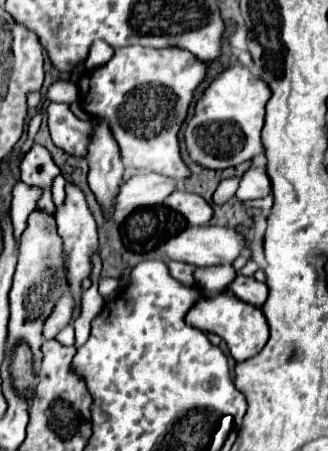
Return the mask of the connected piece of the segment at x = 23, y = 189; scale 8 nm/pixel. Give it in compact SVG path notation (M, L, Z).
M19 182L13 188L13 204L11 204L11 222L15 238L21 236L21 232L27 228L27 218L35 210L37 200L37 188L29 188L27 184Z

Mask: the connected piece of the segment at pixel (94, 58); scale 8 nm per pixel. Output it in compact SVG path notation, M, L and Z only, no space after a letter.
M103 40L95 42L95 44L91 46L89 58L87 58L87 62L85 62L85 70L87 70L87 72L93 72L93 70L101 68L103 64L107 64L107 60L109 60L111 56L113 56L113 48L111 48L107 42L103 42Z

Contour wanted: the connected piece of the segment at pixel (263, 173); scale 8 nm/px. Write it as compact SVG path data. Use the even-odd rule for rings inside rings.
M251 166L241 184L239 184L239 190L237 190L237 198L241 202L247 202L247 200L257 200L257 198L265 198L269 194L269 188L271 188L271 180L267 176L267 170L265 166L263 168L255 168Z

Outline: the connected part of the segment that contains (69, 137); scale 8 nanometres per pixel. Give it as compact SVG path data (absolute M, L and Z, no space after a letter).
M53 102L47 114L49 114L49 132L53 142L73 156L85 156L85 148L91 136L91 124L79 120L69 110L69 104Z

